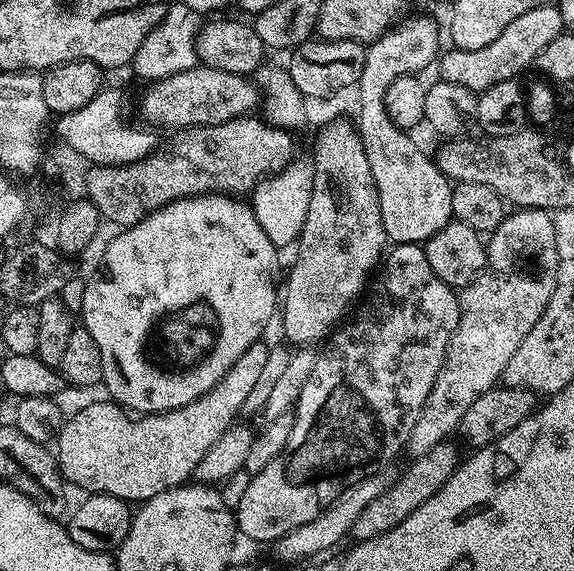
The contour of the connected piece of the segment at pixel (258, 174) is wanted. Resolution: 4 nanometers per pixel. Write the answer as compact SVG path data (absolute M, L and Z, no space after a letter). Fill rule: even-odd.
M257 115L236 117L218 125L178 129L166 137L169 138L162 145L160 142L153 152L130 165L89 168L85 196L95 203L108 224L110 221L116 227L134 225L148 213L184 197L203 197L207 193L248 194L261 178L284 169L294 156L290 134Z

